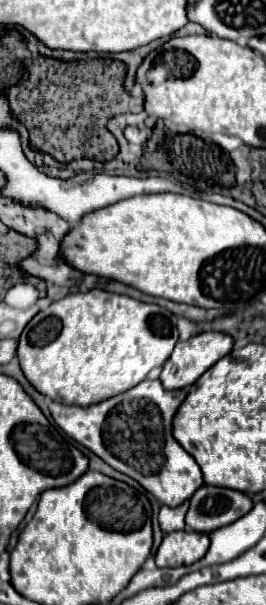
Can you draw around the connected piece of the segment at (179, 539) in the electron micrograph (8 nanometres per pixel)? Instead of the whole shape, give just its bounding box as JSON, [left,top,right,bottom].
[155,529,209,567]

